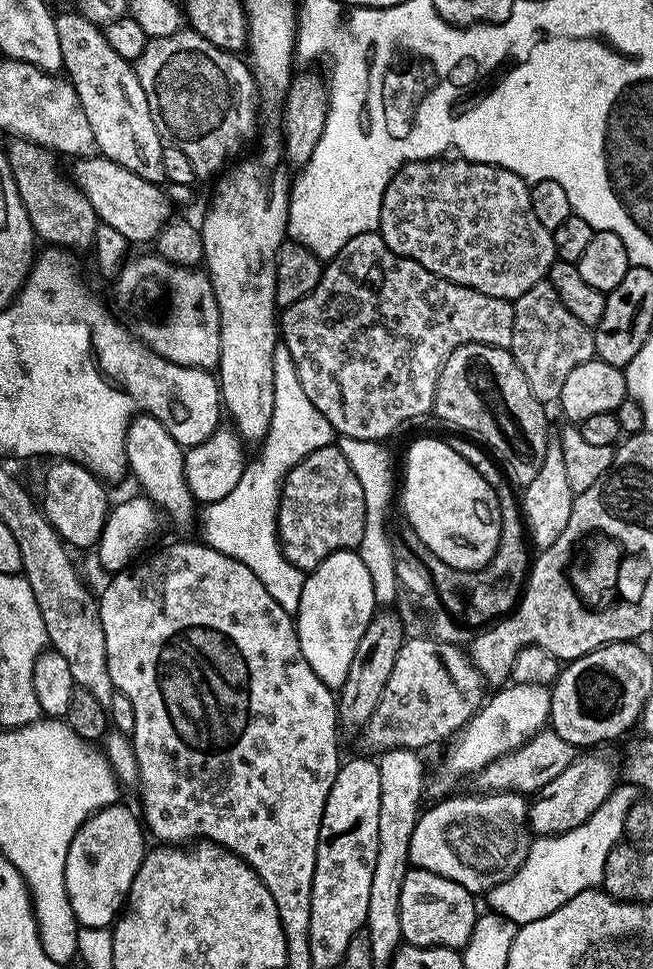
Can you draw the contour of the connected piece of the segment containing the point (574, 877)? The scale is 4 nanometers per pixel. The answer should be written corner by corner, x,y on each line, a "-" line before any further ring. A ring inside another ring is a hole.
590,814
582,826
555,838
536,838
528,845
522,866
506,882
494,886
486,894
493,913
512,919
516,925
529,924
554,914
554,910
570,902
572,896
596,888
603,878
606,856
622,837
612,828
612,816

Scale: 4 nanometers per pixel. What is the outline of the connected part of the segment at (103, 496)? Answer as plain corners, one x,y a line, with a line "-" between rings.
56,458
44,472
44,489
38,492
38,503
44,517
54,526
65,545
76,548
92,548
101,543
100,535
108,521
110,499
105,481
94,475
85,464
74,460

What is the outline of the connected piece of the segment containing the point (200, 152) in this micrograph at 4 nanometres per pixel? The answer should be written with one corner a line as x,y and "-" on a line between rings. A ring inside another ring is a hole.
181,30
169,37
149,39
141,56
134,61
136,77
138,82
142,82
142,90
146,90
146,102
150,102
150,118
154,118
160,139
171,147
182,150
182,154
190,158
190,166
194,166
197,181
211,181
219,177
241,155
239,152
251,142
252,135
253,140
257,135
256,78
251,67
240,59
237,53
222,50
214,46
214,42
206,42
202,34

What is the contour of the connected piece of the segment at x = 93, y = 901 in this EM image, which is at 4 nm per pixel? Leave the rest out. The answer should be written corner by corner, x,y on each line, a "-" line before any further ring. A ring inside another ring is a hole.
124,802
99,808
86,822
82,822
70,842
64,881
70,906
81,928
107,928
125,907
134,874
138,874
140,863
146,855
146,832
136,812
135,814

